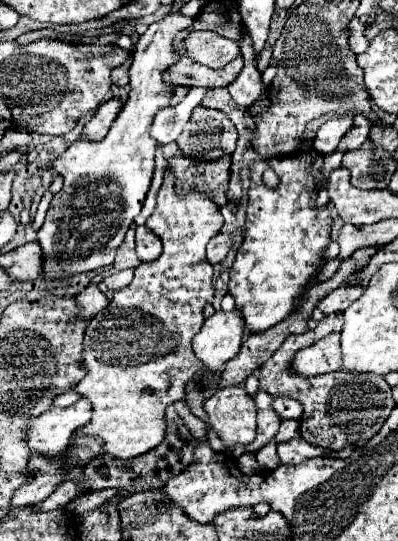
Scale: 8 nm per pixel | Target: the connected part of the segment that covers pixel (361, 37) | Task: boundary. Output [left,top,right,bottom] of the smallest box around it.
[347,24,369,54]

